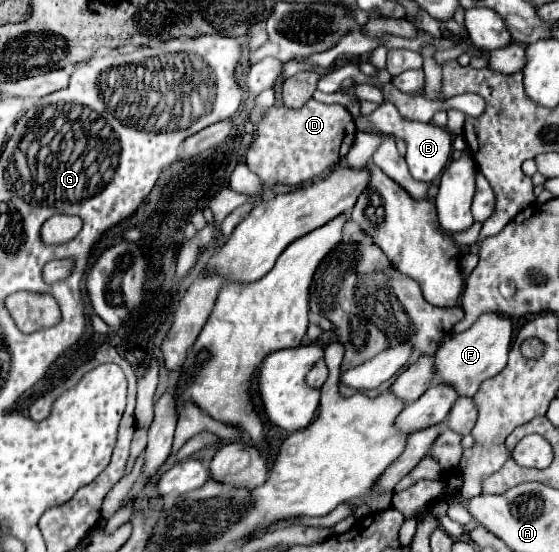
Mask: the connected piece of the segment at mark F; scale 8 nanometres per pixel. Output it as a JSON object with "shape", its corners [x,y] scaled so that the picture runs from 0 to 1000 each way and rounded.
{"shape":[[[886,563],[860,571],[835,600],[828,603],[803,603],[789,629],[778,639],[778,665],[782,665],[782,694],[803,694],[818,705],[821,716],[846,719],[857,697],[889,679],[903,658],[911,625],[918,614],[918,582],[903,571],[889,571]]]}

